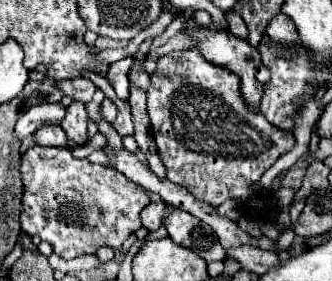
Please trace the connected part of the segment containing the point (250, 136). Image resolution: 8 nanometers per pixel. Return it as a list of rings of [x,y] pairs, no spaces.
[[[196,47],[160,57],[158,67],[150,77],[152,85],[146,91],[148,117],[154,129],[152,137],[156,141],[158,155],[168,171],[168,179],[186,187],[196,199],[202,199],[214,207],[230,197],[238,197],[242,199],[242,205],[252,205],[244,207],[246,211],[254,211],[256,207],[264,211],[264,201],[256,197],[256,193],[252,191],[252,183],[260,181],[264,171],[274,165],[280,155],[288,153],[294,147],[294,135],[280,131],[262,115],[250,115],[240,93],[240,79],[232,71],[228,73],[228,69],[206,61]]]

